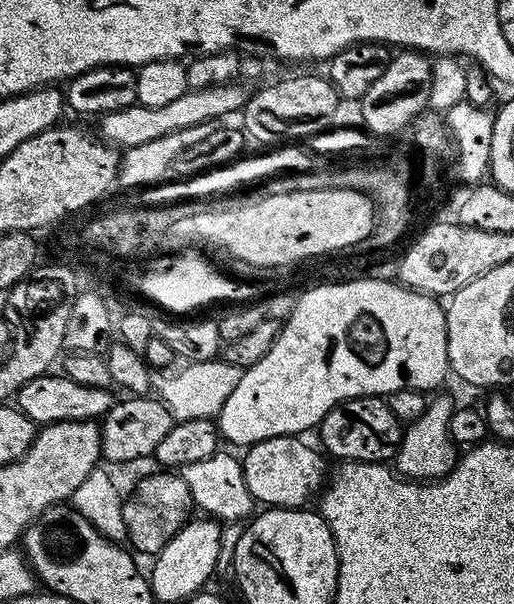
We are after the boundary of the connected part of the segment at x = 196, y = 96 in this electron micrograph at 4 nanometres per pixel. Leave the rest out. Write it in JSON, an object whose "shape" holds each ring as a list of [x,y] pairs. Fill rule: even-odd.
{"shape":[[[240,84],[217,85],[205,87],[203,90],[188,89],[185,96],[178,97],[170,104],[161,104],[159,108],[151,108],[149,106],[134,105],[127,110],[114,110],[111,114],[104,114],[98,121],[99,130],[104,134],[108,143],[114,144],[119,148],[128,146],[136,146],[137,144],[149,144],[149,140],[157,140],[161,136],[169,136],[169,132],[177,132],[178,130],[188,131],[191,126],[199,126],[202,122],[211,122],[214,118],[219,118],[222,114],[231,114],[242,111],[246,106],[249,97],[249,90]]]}

